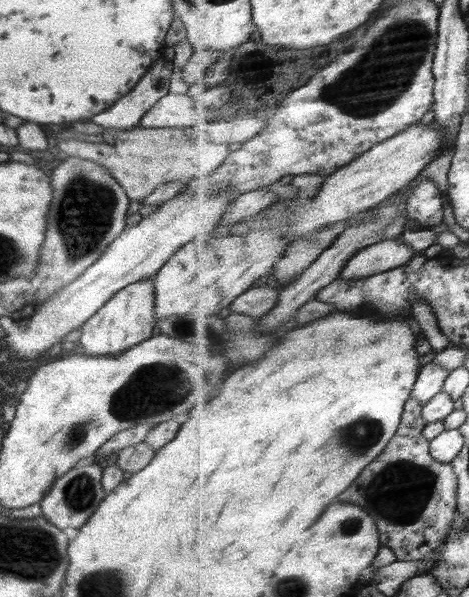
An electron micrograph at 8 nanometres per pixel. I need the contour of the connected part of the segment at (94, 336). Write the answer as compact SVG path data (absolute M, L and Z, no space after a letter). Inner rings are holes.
M151 278L141 279L117 291L97 313L90 317L80 328L81 337L79 345L87 355L105 357L105 355L119 355L139 343L152 337L156 325L155 313L155 287Z

